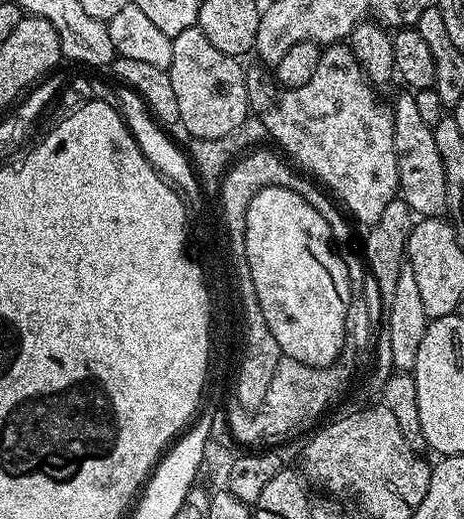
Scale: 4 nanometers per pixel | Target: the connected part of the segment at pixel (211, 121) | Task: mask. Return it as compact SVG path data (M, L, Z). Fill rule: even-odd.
M197 25L172 39L168 72L179 104L180 128L186 130L189 138L219 140L219 136L227 136L227 132L238 128L251 114L242 63L219 52Z

